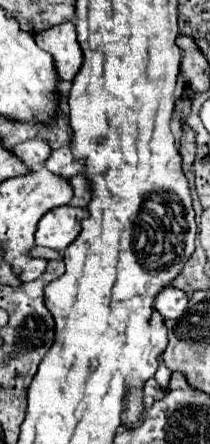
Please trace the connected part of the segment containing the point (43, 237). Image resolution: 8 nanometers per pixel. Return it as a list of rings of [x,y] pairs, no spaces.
[[[57,207],[43,215],[35,231],[35,245],[49,247],[55,251],[67,249],[77,235],[81,233],[81,221],[87,217],[87,211],[81,207]]]

